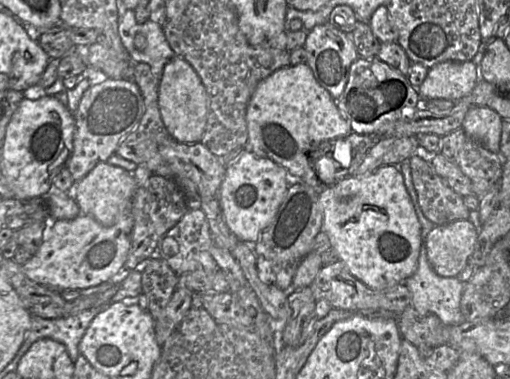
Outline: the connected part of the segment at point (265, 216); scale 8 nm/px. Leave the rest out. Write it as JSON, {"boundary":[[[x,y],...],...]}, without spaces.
{"boundary":[[[243,150],[236,159],[224,164],[226,172],[220,188],[219,203],[225,222],[240,241],[257,242],[285,198],[289,187],[287,170],[272,159],[260,157],[248,150]]]}

